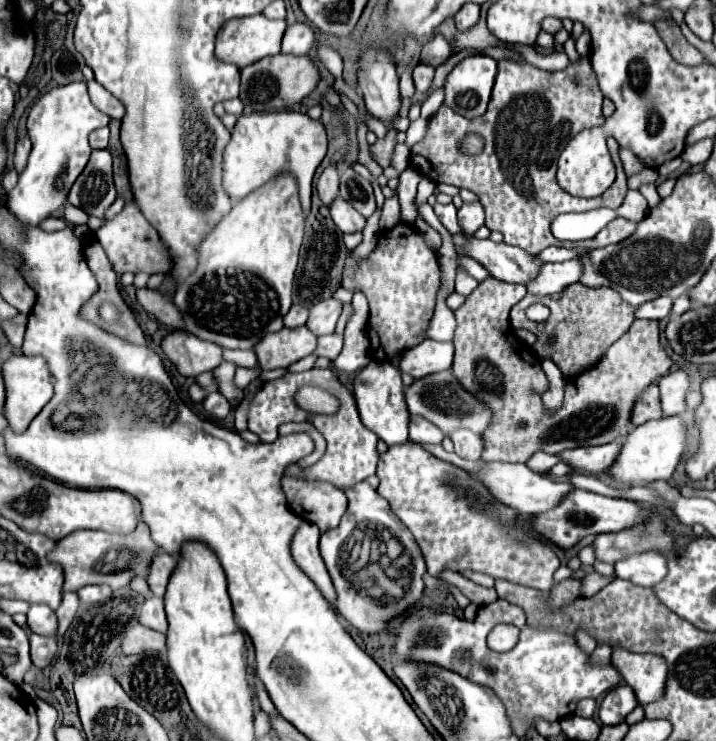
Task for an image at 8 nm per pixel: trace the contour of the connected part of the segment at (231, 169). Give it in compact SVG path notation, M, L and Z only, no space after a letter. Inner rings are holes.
M274 111L274 113L242 113L236 121L236 127L232 131L232 139L226 145L224 151L224 189L230 197L242 199L244 195L252 193L254 189L262 187L268 179L290 171L298 179L300 187L300 201L304 213L310 213L310 187L312 187L312 177L316 173L316 167L322 163L326 155L326 131L320 121L310 119L306 113L296 113L296 111Z

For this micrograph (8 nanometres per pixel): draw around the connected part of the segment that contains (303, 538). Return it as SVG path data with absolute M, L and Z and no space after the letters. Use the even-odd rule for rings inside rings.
M302 521L302 525L296 529L296 535L292 537L290 555L292 555L294 563L314 581L318 591L330 603L336 603L336 591L334 591L332 579L326 571L326 565L322 561L318 541L320 541L320 529L312 523Z

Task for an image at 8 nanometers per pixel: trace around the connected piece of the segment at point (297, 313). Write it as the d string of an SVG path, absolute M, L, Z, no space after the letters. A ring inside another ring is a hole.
M292 305L290 311L284 315L284 327L302 327L308 319L308 307Z

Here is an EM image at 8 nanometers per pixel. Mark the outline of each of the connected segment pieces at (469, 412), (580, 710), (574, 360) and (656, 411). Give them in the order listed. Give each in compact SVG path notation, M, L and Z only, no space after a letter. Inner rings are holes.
M452 371L434 373L422 379L416 379L406 391L406 403L408 411L414 415L422 415L428 421L432 421L444 435L448 435L454 429L470 429L476 435L482 435L490 423L490 409L484 407L480 401L476 401L452 375Z
M582 699L576 707L576 715L580 717L592 717L596 711L596 701L594 699Z
M574 283L560 291L560 295L532 295L528 293L510 311L510 323L514 329L528 329L536 335L532 349L542 359L552 359L564 377L576 377L588 367L596 365L604 351L624 333L634 321L634 307L624 303L612 289L592 289L582 283ZM532 303L544 303L550 309L550 317L544 323L530 321L524 311Z
M652 383L650 387L644 389L644 395L640 395L636 407L632 407L632 427L642 425L650 419L658 419L660 415L662 415L660 393L658 393L658 387Z

